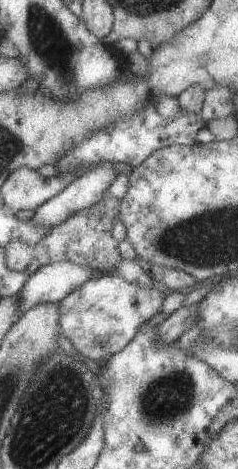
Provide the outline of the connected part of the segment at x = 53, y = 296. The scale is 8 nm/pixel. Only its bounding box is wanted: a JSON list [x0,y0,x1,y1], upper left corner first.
[19,261,101,316]

